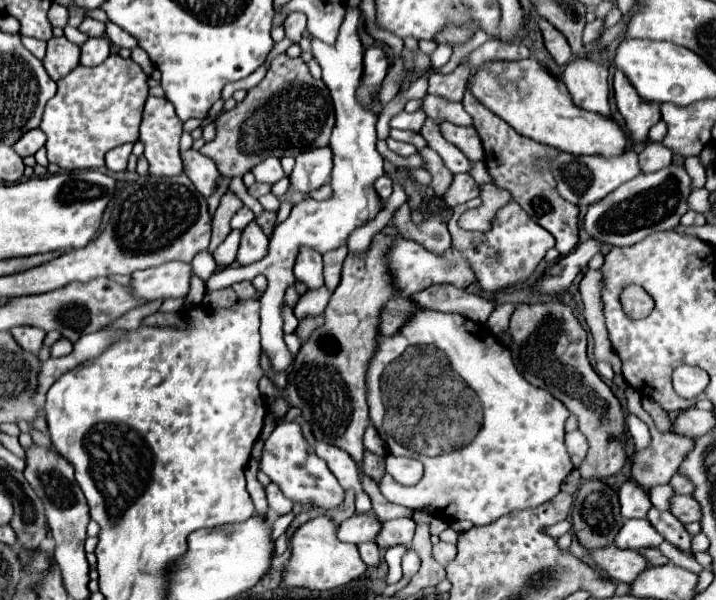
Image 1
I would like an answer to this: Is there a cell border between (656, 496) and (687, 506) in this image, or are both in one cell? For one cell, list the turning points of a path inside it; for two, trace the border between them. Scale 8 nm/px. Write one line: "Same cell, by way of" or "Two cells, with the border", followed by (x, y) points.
Two cells, with the border (669, 511), (670, 498), (674, 495)

